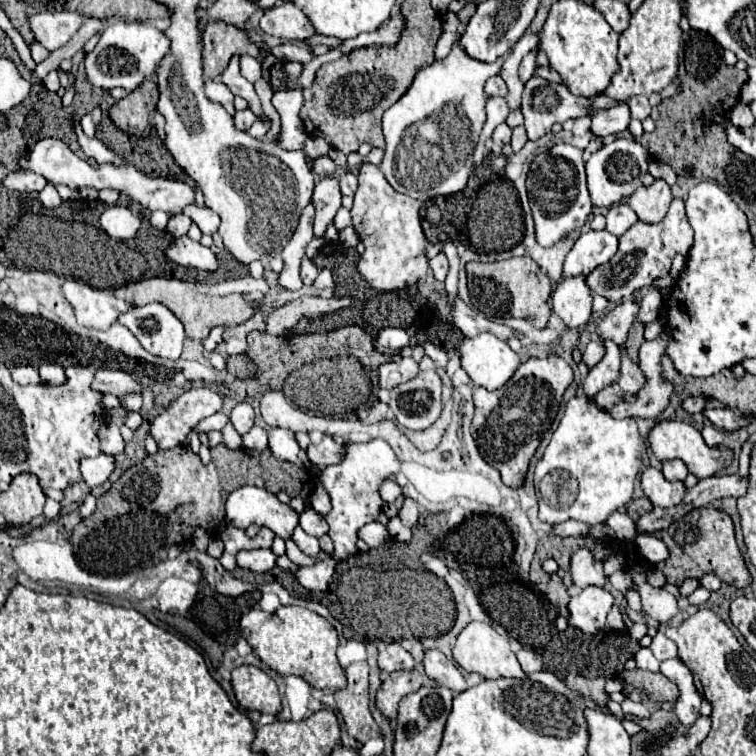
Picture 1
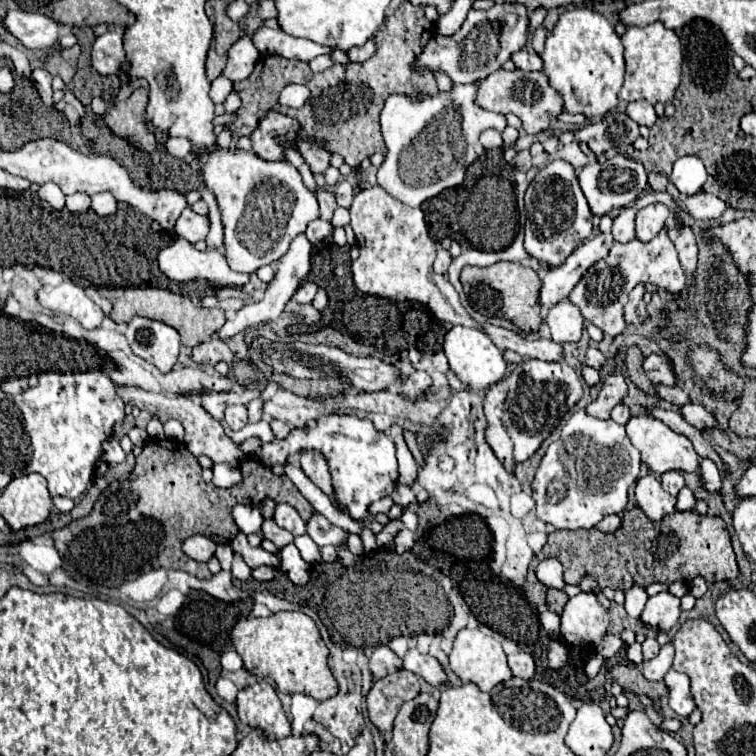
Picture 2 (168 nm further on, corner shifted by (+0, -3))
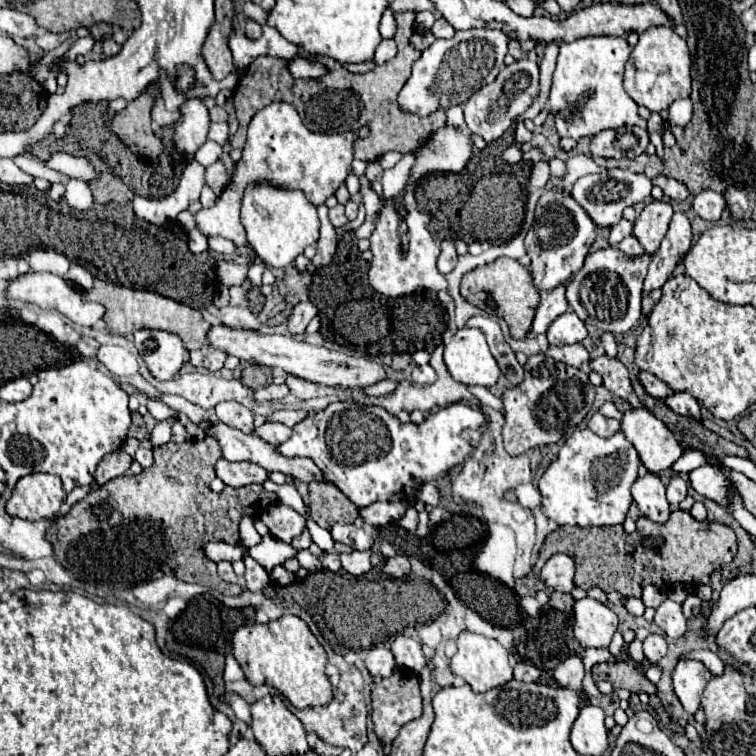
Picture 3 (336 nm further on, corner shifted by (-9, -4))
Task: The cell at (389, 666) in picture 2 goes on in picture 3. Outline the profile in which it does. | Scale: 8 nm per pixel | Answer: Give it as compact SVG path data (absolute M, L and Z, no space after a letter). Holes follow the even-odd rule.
M384 645L372 647L366 653L366 661L364 663L366 663L366 669L370 671L370 675L372 675L374 681L382 679L382 677L388 677L394 671L394 667L396 667L396 661L394 661L390 649L384 647Z

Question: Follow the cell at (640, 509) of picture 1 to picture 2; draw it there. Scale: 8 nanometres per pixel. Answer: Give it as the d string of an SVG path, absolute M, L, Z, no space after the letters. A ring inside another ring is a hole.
M635 506L623 514L621 528L607 536L595 528L551 532L547 544L529 566L527 584L523 586L529 602L533 602L535 594L535 564L549 556L557 558L565 566L565 584L579 584L585 574L591 574L597 578L601 588L609 586L624 593L633 584L649 586L651 582L691 582L697 574L707 582L725 582L739 576L739 566L725 522L719 516L701 516L695 510L675 512L655 522L649 520L639 506Z

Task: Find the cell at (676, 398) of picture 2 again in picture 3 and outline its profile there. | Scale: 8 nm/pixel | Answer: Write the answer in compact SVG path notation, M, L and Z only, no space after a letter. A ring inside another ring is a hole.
M638 371L638 381L644 385L646 393L652 395L652 397L658 397L658 399L666 399L668 395L672 395L670 387L666 383L662 383L660 379L656 379L652 373L648 371Z

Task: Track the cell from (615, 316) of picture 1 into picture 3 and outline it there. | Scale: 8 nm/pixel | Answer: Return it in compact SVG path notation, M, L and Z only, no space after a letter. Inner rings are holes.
M676 213L670 221L670 229L664 235L660 249L654 253L652 263L648 265L648 275L644 279L644 289L658 289L662 287L668 277L674 273L680 259L688 253L692 245L692 229L690 221L684 213Z

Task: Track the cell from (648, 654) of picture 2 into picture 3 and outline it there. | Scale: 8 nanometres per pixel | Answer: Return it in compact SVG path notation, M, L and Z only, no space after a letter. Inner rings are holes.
M650 633L646 639L644 639L644 655L646 655L646 659L654 665L654 663L658 663L664 655L666 655L666 651L668 651L668 645L666 645L666 639L662 637L662 635L656 635L656 633Z

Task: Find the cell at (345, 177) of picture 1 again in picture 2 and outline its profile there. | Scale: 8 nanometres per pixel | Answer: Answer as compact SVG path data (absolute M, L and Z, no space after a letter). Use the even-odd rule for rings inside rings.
M341 178L337 182L337 186L333 188L335 192L335 198L337 198L337 204L343 206L343 208L349 208L351 206L351 200L353 200L353 184L349 178Z

